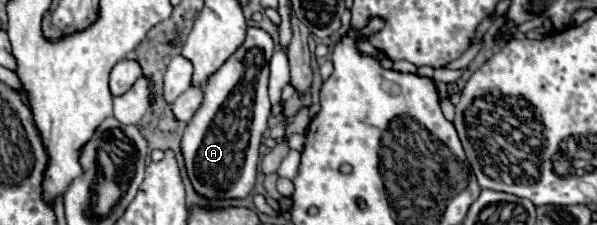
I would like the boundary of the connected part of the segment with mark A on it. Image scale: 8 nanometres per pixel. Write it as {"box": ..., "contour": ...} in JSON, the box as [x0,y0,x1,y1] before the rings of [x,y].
{"box":[182,27,272,199],"contour":[[[248,27],[244,43],[202,85],[204,103],[184,131],[182,153],[194,189],[208,199],[246,197],[256,183],[258,147],[268,129],[272,107],[268,99],[268,63],[272,53],[272,37],[258,27]]]}

